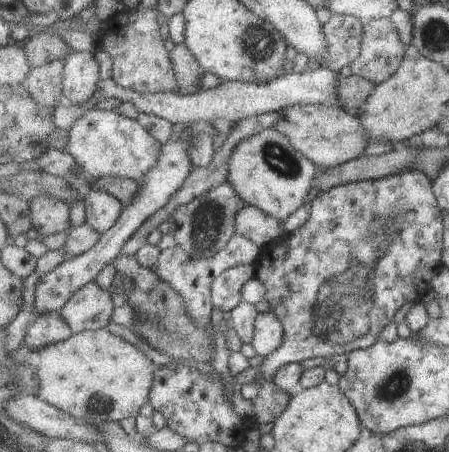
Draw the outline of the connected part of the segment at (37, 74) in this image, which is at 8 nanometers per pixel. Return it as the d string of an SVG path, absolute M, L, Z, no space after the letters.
M68 56L49 64L33 67L24 85L31 91L34 99L48 107L65 103L64 82Z

